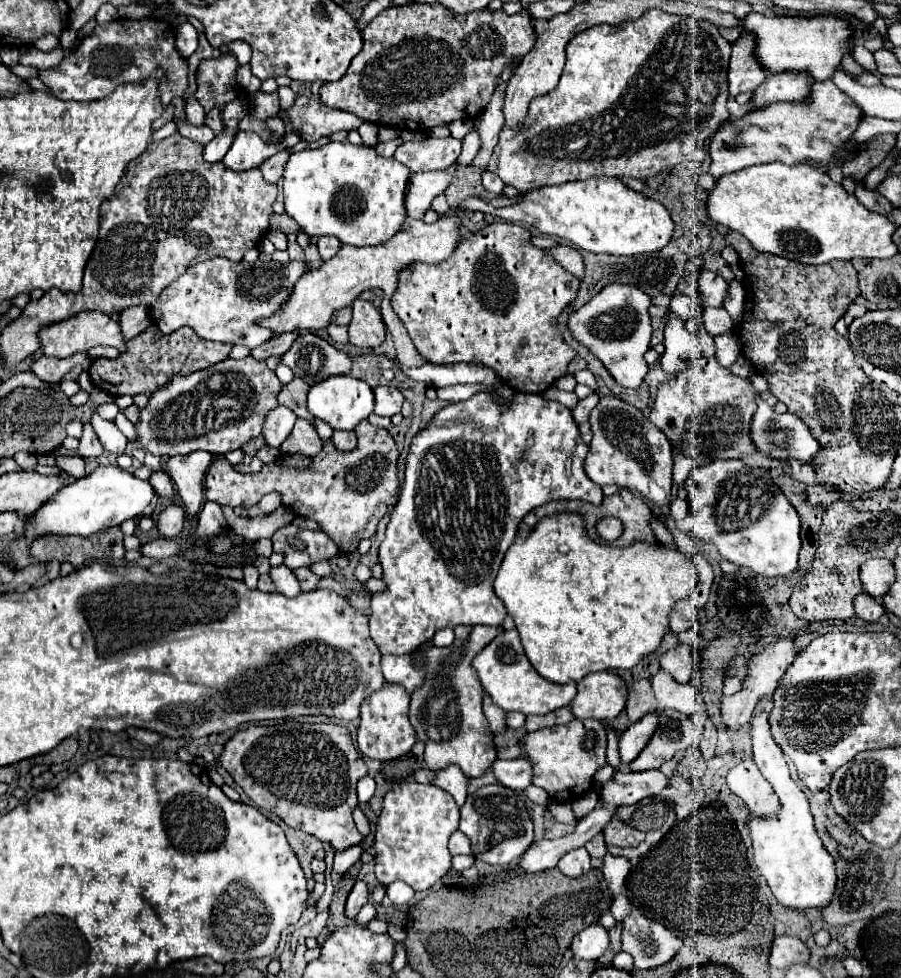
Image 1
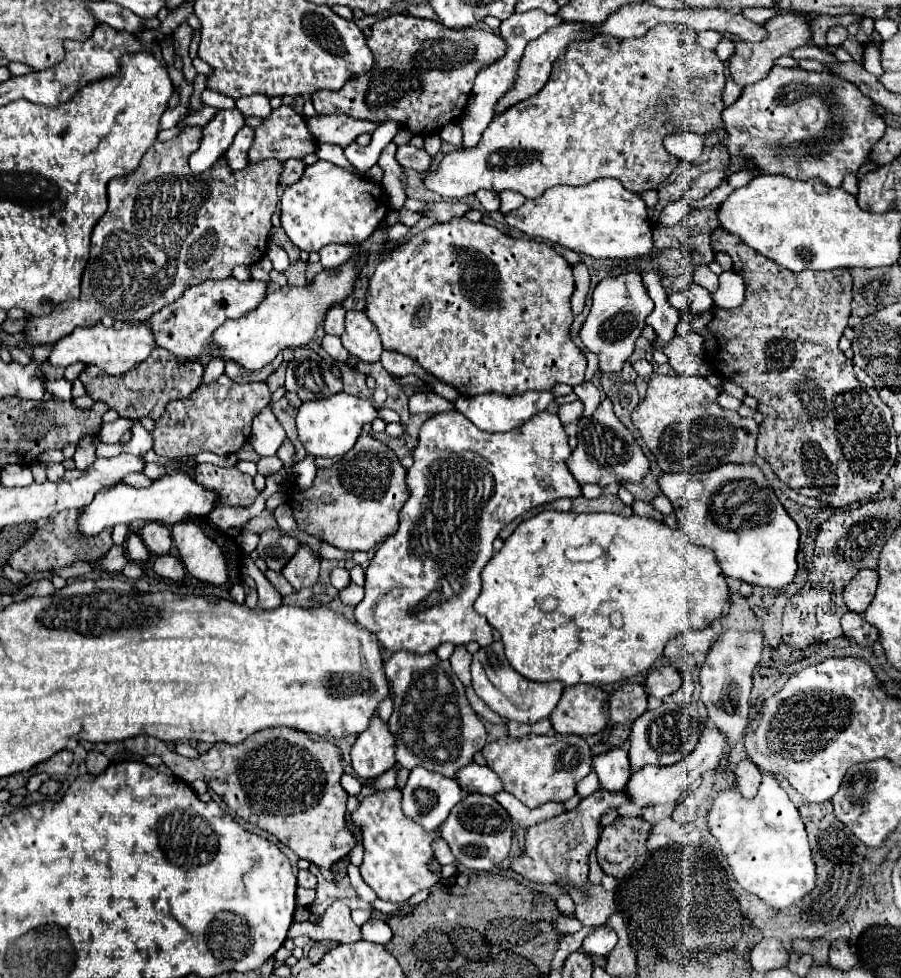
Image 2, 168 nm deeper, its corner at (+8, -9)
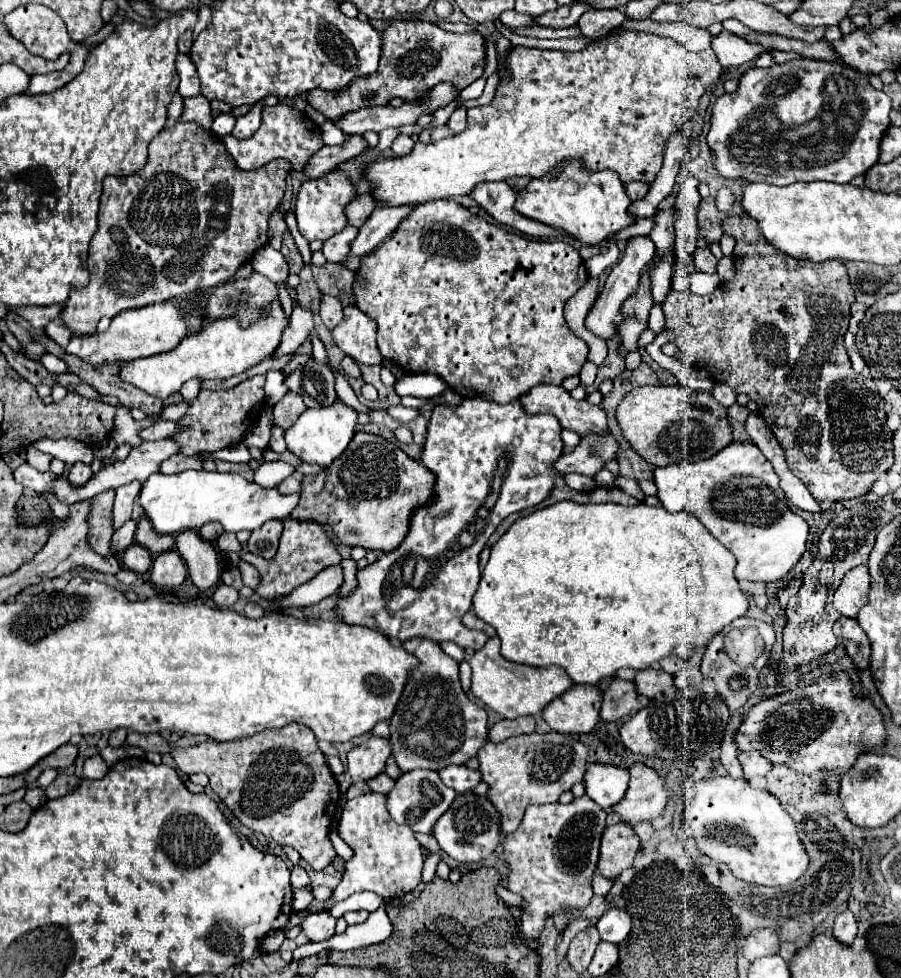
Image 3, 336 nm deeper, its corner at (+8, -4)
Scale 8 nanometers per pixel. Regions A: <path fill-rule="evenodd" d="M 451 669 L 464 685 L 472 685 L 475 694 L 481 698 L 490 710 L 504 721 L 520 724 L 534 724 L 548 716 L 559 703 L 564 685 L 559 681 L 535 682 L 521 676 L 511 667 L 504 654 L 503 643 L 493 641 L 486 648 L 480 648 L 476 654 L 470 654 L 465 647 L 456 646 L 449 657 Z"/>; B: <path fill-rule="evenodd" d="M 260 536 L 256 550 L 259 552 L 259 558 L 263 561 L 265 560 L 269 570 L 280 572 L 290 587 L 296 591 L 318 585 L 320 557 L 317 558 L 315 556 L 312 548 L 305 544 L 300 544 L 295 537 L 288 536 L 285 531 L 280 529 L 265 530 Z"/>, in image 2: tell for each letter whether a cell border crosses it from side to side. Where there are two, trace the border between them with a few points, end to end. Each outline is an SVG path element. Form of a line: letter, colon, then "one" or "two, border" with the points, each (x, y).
A: two, border (472, 655), (469, 666), (472, 684)
B: two, border (300, 544), (290, 558), (280, 572)

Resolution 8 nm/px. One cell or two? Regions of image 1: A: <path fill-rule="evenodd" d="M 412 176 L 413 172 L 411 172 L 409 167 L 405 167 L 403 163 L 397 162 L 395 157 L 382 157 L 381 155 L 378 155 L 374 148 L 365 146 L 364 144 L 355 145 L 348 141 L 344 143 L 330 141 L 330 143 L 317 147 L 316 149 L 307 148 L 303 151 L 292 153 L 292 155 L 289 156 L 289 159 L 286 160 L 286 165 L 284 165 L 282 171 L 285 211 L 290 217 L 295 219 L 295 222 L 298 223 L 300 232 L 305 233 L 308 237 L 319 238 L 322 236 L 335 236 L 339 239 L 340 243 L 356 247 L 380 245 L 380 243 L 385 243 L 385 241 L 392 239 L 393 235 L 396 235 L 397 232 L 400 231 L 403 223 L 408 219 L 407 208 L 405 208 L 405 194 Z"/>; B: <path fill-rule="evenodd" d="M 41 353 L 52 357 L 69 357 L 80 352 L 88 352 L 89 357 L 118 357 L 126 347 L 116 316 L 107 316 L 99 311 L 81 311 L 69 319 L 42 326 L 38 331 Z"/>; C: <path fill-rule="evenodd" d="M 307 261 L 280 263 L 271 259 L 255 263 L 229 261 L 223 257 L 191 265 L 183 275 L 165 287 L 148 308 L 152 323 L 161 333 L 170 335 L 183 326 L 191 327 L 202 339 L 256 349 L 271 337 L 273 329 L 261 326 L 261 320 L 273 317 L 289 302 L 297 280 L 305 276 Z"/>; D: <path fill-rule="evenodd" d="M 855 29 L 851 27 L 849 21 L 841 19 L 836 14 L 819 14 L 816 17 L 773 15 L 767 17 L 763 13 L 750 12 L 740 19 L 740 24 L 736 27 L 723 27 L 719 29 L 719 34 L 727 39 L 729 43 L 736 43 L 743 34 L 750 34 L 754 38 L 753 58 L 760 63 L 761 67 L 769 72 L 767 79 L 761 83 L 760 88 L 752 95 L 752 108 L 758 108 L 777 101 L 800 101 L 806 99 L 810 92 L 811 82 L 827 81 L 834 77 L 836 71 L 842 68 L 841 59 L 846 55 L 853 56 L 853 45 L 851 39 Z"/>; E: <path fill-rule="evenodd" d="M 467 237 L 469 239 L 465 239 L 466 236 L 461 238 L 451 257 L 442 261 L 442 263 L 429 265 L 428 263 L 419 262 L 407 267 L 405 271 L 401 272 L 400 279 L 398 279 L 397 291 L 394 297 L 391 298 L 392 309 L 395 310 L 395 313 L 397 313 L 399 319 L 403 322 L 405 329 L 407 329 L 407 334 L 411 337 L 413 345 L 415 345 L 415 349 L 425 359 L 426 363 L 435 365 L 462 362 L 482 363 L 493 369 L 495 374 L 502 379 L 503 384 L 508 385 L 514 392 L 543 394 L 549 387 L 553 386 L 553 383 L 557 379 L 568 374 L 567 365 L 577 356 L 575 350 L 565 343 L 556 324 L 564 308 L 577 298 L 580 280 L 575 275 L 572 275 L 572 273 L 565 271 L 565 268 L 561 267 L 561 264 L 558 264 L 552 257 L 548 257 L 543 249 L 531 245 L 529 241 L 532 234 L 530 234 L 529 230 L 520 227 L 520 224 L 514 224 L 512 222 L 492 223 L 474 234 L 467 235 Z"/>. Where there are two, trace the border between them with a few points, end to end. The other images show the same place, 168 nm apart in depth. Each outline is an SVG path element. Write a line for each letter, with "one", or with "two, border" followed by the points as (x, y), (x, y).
A: one
B: two, border (87, 351), (97, 345), (110, 345), (114, 346), (120, 353)
C: one
D: two, border (770, 74), (788, 71), (792, 73), (805, 73), (812, 81)
E: one

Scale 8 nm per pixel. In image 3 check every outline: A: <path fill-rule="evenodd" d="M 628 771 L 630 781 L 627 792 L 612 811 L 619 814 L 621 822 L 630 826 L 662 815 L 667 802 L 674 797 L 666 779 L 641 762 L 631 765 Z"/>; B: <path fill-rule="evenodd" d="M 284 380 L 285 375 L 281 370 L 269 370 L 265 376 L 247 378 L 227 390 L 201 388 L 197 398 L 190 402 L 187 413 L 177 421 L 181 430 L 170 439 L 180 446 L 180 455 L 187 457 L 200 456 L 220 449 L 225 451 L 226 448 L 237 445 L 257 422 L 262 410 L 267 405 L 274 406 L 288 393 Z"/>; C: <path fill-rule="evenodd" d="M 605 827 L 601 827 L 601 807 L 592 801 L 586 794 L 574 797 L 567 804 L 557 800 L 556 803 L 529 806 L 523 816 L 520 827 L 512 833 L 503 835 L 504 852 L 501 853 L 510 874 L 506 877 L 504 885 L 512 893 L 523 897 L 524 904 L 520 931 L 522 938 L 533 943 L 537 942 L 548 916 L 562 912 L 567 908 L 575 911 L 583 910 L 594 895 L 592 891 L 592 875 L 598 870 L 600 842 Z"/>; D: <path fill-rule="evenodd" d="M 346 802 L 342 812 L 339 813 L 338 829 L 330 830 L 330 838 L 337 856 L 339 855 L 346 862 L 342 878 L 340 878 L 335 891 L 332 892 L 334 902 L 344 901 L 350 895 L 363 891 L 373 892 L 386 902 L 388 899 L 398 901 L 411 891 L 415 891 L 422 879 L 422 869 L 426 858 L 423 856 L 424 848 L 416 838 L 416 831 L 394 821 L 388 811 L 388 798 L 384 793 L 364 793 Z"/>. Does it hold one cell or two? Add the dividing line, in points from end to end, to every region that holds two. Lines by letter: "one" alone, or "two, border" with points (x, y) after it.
A: one
B: two, border (264, 376), (263, 390), (267, 404)
C: one
D: two, border (337, 829), (337, 833), (352, 849), (351, 858), (346, 862)

